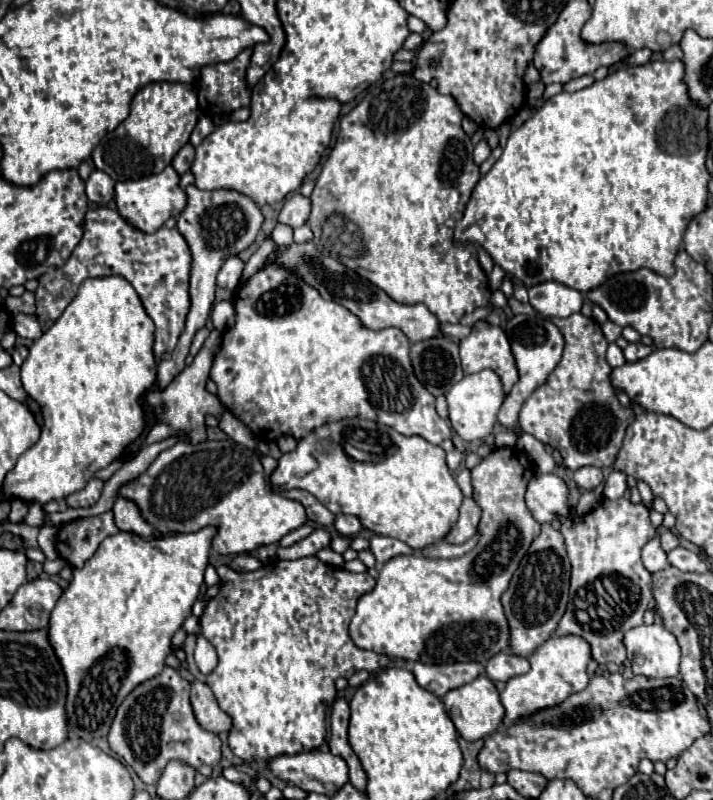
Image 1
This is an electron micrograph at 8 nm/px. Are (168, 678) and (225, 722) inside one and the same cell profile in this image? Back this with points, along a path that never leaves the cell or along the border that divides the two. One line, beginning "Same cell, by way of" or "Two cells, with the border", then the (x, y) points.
Two cells, with the border (190, 683), (190, 702), (197, 723), (199, 723), (199, 725), (203, 729), (213, 732), (214, 734), (218, 734)

